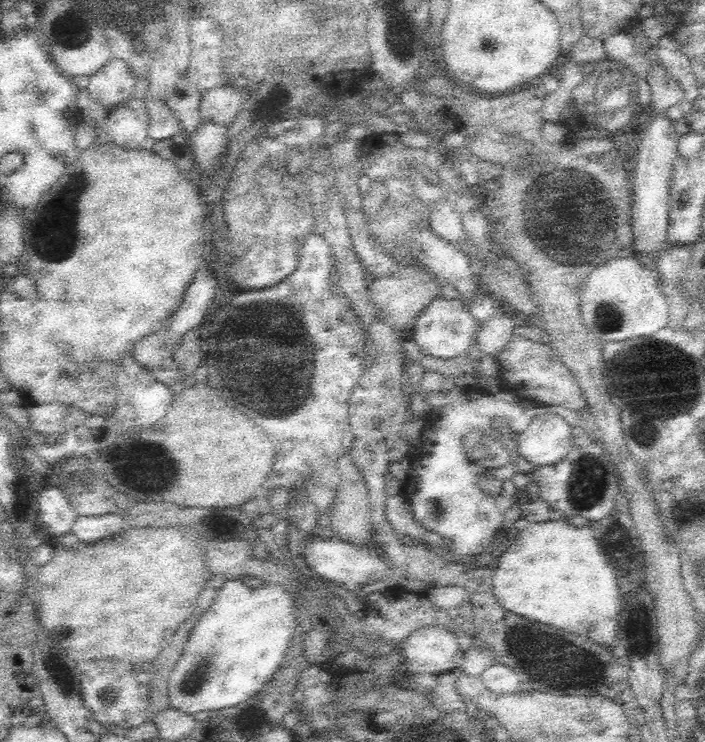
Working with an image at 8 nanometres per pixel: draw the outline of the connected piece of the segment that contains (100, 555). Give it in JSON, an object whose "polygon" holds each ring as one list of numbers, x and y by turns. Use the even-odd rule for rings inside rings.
{"polygon":[[194,526,192,528,178,528,178,536,176,536,176,528,136,528,128,527,124,532,113,534,110,538,104,538,94,542,94,544,84,544,80,542,74,547,55,546,55,551,50,562,39,566,37,577,34,583,37,593,39,594,38,617,39,624,48,632,48,638,52,644,56,644,58,648,66,650,68,654,76,661,80,658,84,660,100,660,100,658,114,658,114,660,124,660,132,662,132,664,142,664,142,662,152,662,170,642,172,634,178,630,178,626,190,618,190,614,196,608,196,600,200,593,204,593,212,588,214,584,206,582,210,580,208,576,207,566,205,565,205,552,200,546,203,540,200,536,200,530]]}

